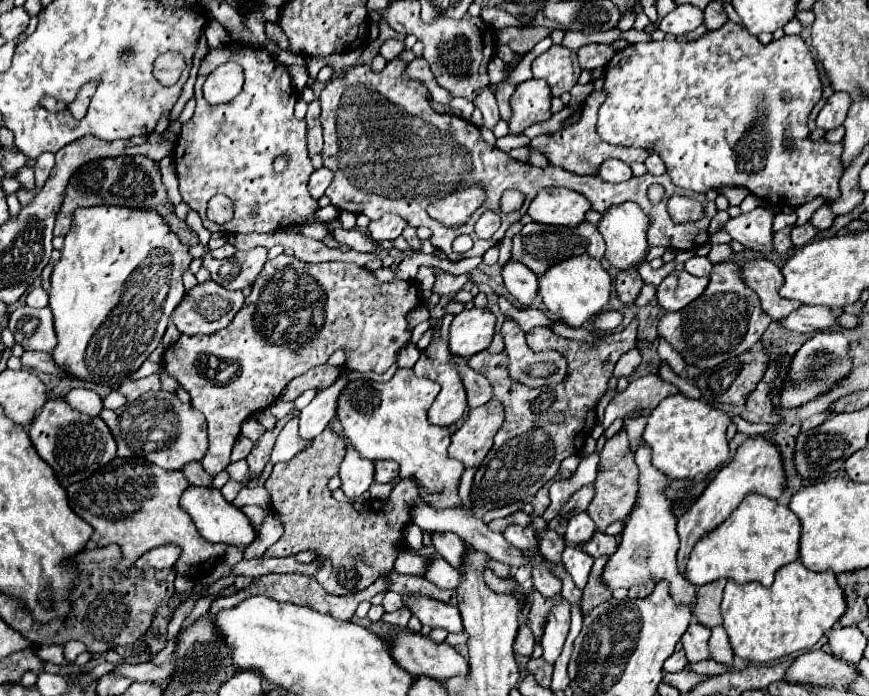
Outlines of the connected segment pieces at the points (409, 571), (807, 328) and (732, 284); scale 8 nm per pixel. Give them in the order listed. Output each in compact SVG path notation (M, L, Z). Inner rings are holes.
M401 553L395 563L395 571L399 575L421 575L425 573L425 567L431 563L429 557L413 555L413 553Z
M801 305L797 311L787 315L779 323L781 323L781 327L785 327L789 331L799 331L799 333L827 331L827 329L839 327L833 311L829 307L809 307L809 305Z
M717 263L709 277L707 289L701 293L701 299L689 303L675 313L665 313L657 325L659 337L683 355L687 365L697 369L709 369L733 355L749 351L769 327L771 317L761 309L759 297L741 281L737 263Z

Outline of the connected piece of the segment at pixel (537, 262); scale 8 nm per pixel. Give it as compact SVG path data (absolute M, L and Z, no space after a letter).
M531 221L531 223L523 225L523 229L513 237L511 261L519 261L519 263L527 265L535 275L541 277L547 271L547 267L553 267L555 263L581 255L581 253L587 253L597 261L603 259L605 241L595 225L583 221L577 227L553 227L553 225L541 225L541 223Z

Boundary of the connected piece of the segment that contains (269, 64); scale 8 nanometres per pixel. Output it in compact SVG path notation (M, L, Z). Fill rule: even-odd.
M247 46L242 51L213 49L201 61L195 99L195 115L177 137L173 161L181 197L201 215L203 225L211 233L223 231L237 235L251 231L271 233L295 223L301 225L313 221L317 201L309 195L307 181L315 167L307 155L307 125L293 115L297 93L287 67L277 63L265 49ZM229 61L237 61L245 69L243 91L229 103L210 105L203 97L205 77L215 67ZM281 153L291 155L291 167L277 175L271 169L271 163ZM215 193L227 195L235 205L235 213L229 223L217 225L207 219L207 203Z

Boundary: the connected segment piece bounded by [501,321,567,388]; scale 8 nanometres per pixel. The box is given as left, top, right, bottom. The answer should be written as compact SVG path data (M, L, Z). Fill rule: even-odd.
M505 321L501 327L505 351L509 355L509 373L515 381L525 383L531 388L543 387L543 385L555 385L565 379L567 375L567 361L561 353L557 351L543 351L543 353L533 353L527 347L525 333L519 329L515 321ZM537 363L555 363L555 373L549 377L531 377L529 369Z

